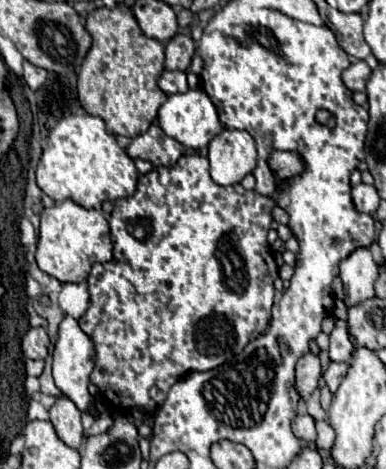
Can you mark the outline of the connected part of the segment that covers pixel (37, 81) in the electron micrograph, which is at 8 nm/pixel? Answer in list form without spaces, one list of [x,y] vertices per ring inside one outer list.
[[[23,61],[23,79],[25,79],[25,83],[27,83],[33,91],[37,91],[39,87],[43,87],[43,83],[45,83],[45,79],[47,79],[47,71],[41,69],[41,67],[31,65],[29,61]]]

